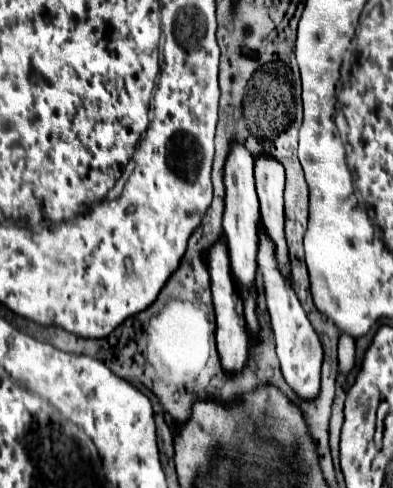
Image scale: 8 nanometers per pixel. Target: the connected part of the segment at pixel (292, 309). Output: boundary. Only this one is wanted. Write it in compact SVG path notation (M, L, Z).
M260 232L260 250L258 250L258 272L264 276L266 286L266 304L270 312L270 322L276 338L276 352L280 358L282 374L288 386L304 400L314 400L320 394L320 366L322 366L322 344L318 340L318 334L314 332L310 320L306 318L304 308L300 306L292 286L288 280L278 272L278 266L274 264L274 246L270 240L266 240L264 232Z

